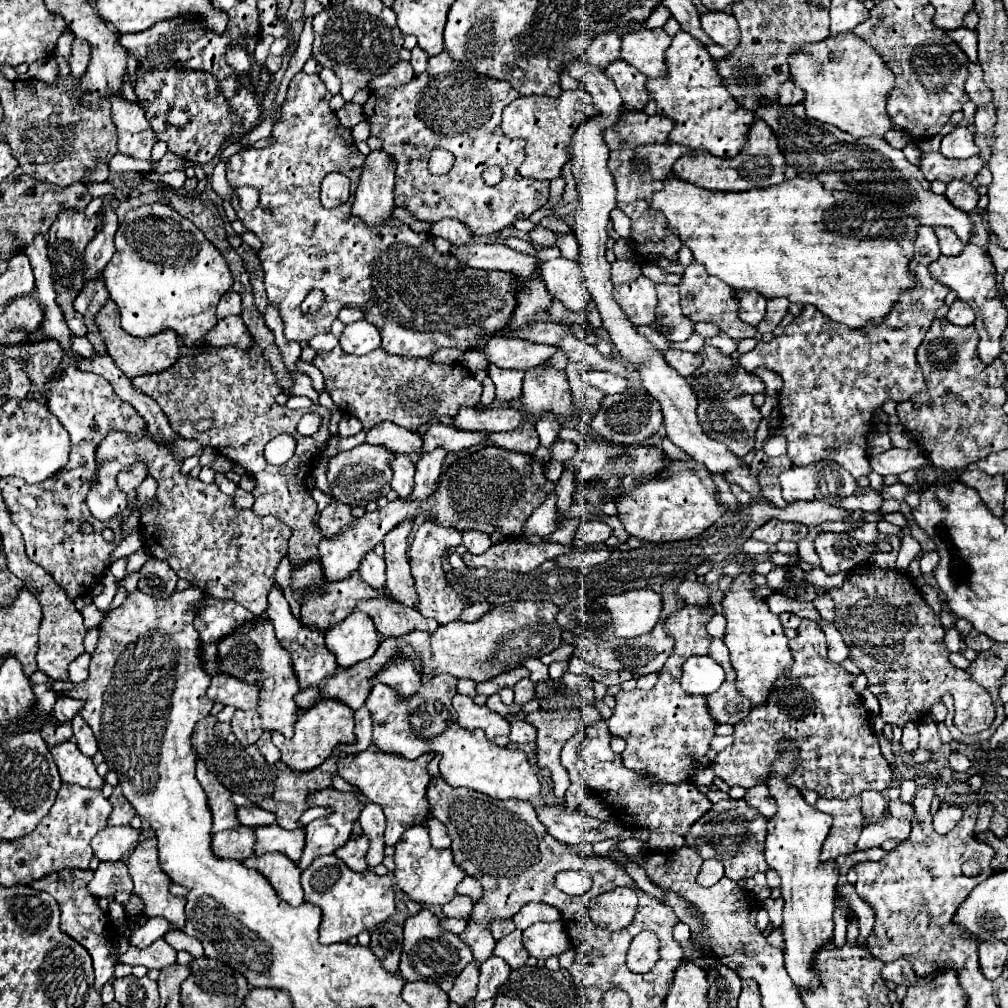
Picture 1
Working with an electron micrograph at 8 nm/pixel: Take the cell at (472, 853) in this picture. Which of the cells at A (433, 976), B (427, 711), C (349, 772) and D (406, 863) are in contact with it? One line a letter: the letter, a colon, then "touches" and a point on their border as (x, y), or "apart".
A: touches (467, 945)
B: touches (481, 792)
C: touches (427, 800)
D: touches (455, 863)

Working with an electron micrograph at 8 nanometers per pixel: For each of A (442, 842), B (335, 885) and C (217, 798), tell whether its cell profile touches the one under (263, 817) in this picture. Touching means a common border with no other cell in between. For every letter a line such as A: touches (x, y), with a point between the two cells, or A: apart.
A: apart
B: apart
C: touches (237, 815)

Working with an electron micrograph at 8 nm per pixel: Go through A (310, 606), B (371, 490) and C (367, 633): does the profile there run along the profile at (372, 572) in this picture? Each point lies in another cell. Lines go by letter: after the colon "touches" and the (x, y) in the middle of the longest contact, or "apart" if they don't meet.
A: touches (367, 584)
B: apart
C: apart

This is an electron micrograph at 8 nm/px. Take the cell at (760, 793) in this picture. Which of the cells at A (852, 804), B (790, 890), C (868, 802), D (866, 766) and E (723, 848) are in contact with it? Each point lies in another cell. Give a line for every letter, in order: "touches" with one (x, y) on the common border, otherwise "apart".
A: apart
B: touches (773, 799)
C: apart
D: touches (755, 785)
E: touches (755, 808)

